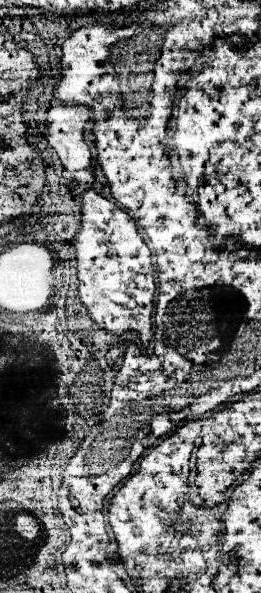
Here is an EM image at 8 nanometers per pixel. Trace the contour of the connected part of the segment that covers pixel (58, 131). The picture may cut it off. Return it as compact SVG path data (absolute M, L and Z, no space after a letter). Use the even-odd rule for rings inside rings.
M57 104L47 110L45 138L57 152L65 170L81 170L91 164L91 152L83 138L89 120L91 110L83 104Z

